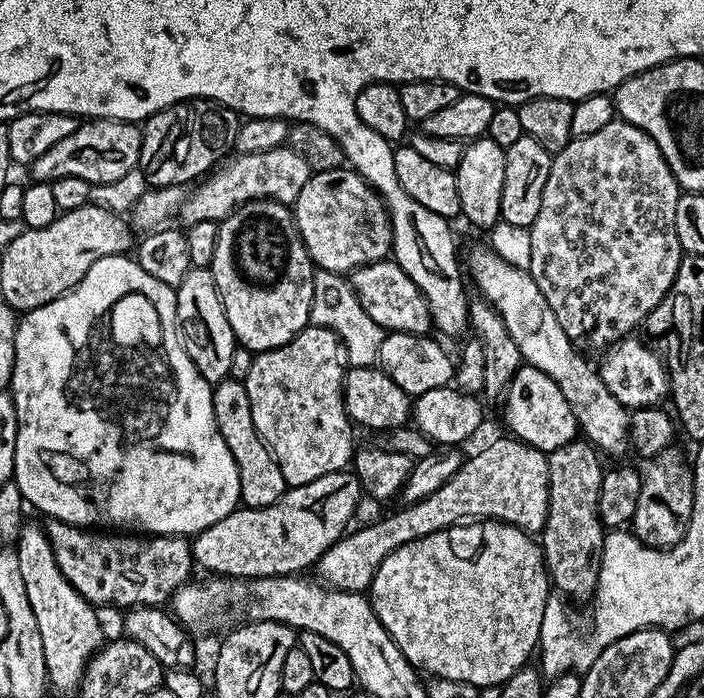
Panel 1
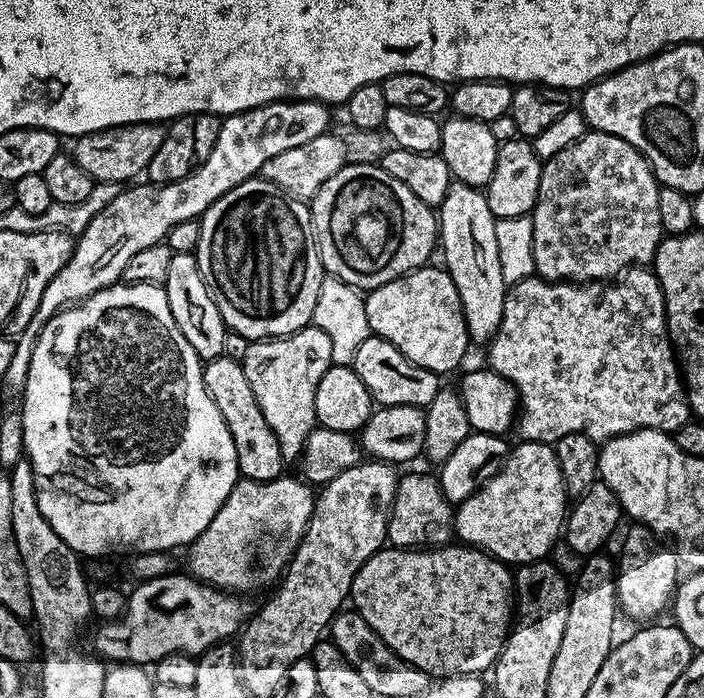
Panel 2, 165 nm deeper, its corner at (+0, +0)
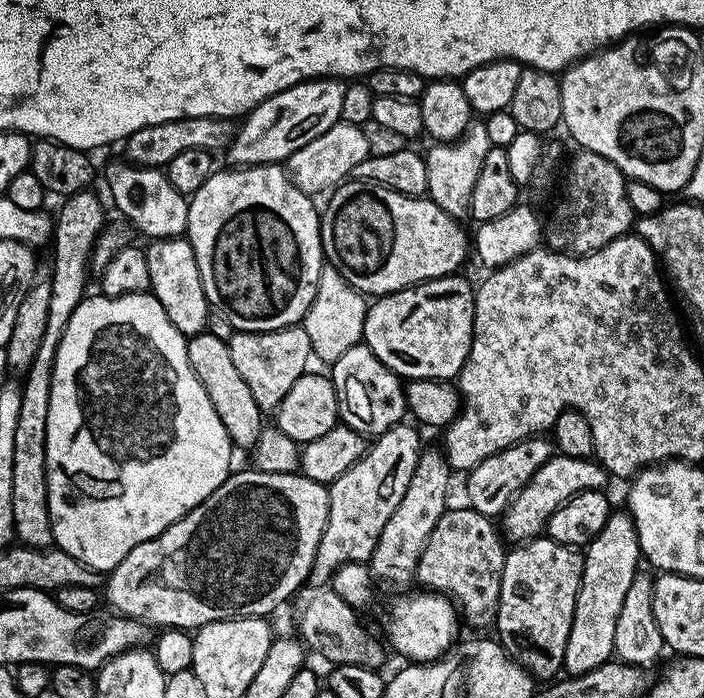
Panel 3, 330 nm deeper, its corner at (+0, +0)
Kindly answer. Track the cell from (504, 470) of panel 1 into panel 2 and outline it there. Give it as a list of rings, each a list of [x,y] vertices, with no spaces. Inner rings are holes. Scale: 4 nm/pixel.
[[[533,440],[517,443],[511,449],[500,472],[494,474],[470,498],[466,498],[454,508],[454,532],[465,545],[479,548],[496,560],[502,560],[509,566],[533,564],[535,560],[545,559],[548,551],[561,539],[566,523],[566,513],[570,508],[570,493],[564,487],[562,470],[558,466],[555,447],[551,444],[539,444]]]

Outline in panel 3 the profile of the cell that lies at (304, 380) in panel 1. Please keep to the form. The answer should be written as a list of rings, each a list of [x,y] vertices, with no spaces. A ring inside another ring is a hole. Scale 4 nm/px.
[[[302,326],[279,328],[273,332],[237,332],[233,331],[228,339],[230,359],[233,360],[238,374],[250,386],[250,394],[254,394],[254,402],[258,402],[261,413],[272,414],[279,408],[282,398],[298,382],[298,378],[309,371],[308,360],[313,359],[310,338],[306,338],[306,330]]]

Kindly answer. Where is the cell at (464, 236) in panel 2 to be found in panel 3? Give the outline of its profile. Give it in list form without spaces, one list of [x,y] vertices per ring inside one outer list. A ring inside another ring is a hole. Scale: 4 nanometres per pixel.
[[[473,122],[451,142],[436,142],[426,152],[426,182],[428,183],[427,199],[434,201],[446,214],[464,218],[472,211],[472,195],[474,182],[478,182],[478,174],[482,174],[482,162],[492,149],[490,137],[486,134],[486,126],[482,122]]]

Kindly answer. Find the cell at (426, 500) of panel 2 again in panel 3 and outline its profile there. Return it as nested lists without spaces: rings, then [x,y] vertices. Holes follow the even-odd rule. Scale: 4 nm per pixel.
[[[471,506],[463,507],[449,507],[438,519],[418,558],[414,580],[421,589],[451,601],[463,623],[484,628],[495,621],[500,605],[506,540],[501,529],[492,525],[493,517],[478,514]]]

